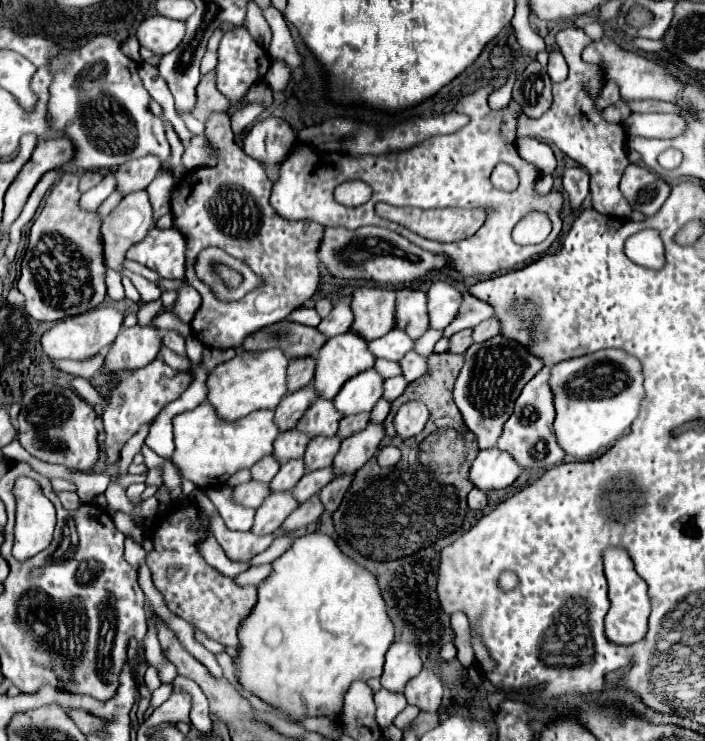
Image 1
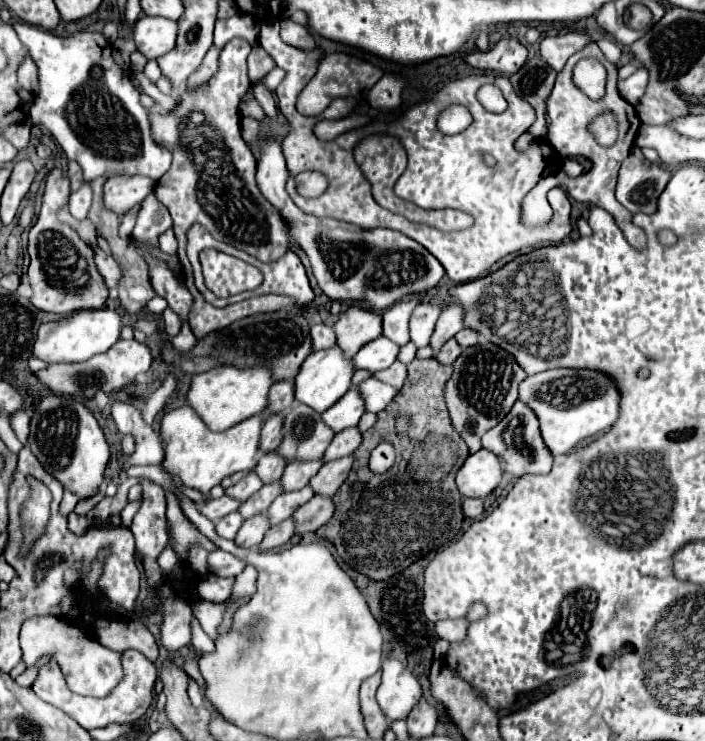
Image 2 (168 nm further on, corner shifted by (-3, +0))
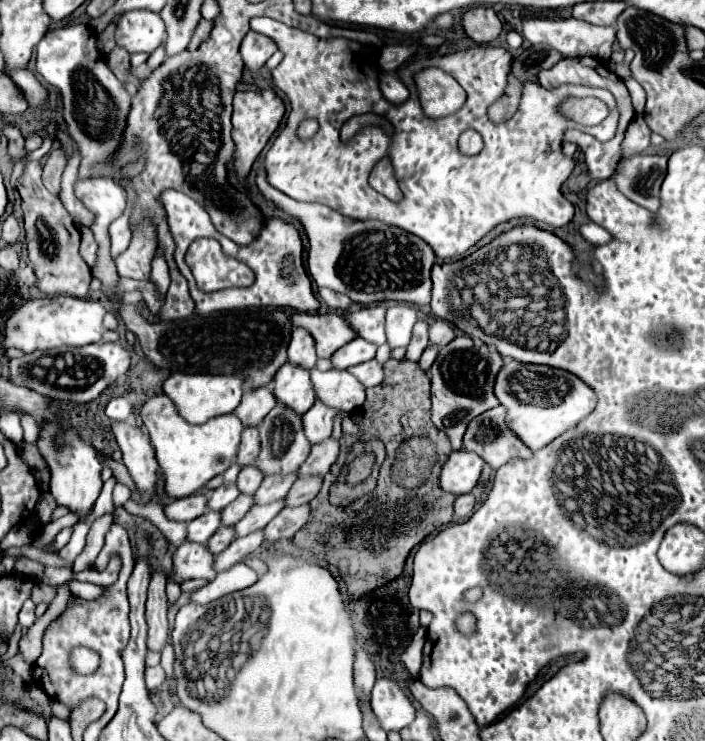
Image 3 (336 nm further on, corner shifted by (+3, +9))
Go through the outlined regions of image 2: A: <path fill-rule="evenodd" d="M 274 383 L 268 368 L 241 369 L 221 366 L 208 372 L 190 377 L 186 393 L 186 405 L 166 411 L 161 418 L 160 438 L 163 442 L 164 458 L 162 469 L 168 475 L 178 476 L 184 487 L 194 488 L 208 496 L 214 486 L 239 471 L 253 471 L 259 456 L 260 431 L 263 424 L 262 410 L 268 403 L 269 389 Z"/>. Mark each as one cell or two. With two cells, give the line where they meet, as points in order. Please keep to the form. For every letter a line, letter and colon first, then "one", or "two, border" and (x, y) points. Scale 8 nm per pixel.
A: two, border (186, 405), (212, 431), (220, 431), (251, 415), (259, 415)

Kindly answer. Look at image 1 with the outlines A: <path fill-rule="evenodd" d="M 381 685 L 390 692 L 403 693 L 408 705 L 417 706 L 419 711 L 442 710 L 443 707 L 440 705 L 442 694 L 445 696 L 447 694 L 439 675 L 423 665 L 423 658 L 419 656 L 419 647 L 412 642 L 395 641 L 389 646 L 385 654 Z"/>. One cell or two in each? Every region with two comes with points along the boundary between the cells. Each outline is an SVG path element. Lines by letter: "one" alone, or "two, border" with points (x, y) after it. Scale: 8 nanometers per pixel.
A: two, border (423, 665), (421, 670), (404, 684), (403, 693)

